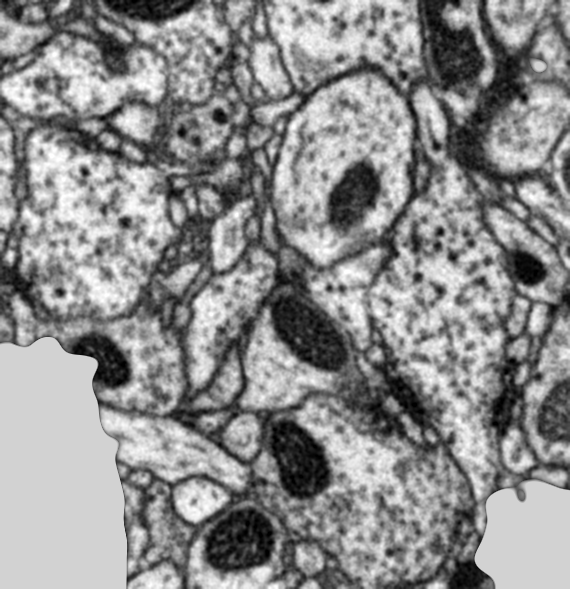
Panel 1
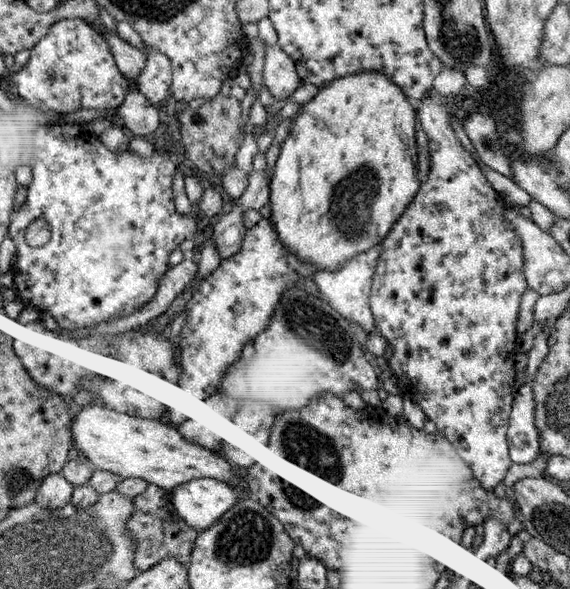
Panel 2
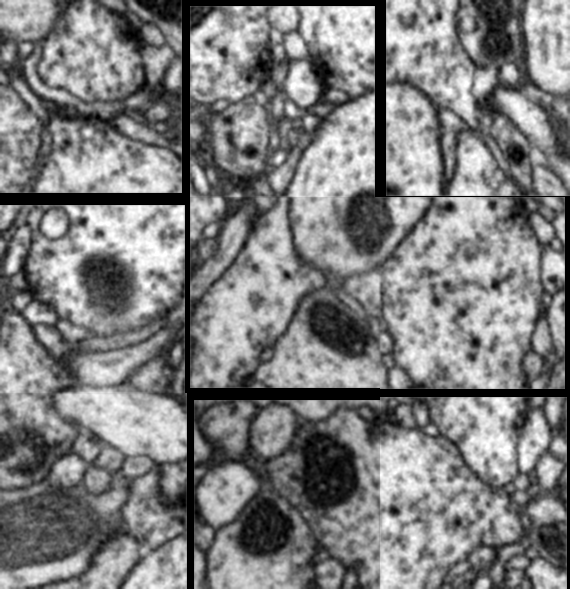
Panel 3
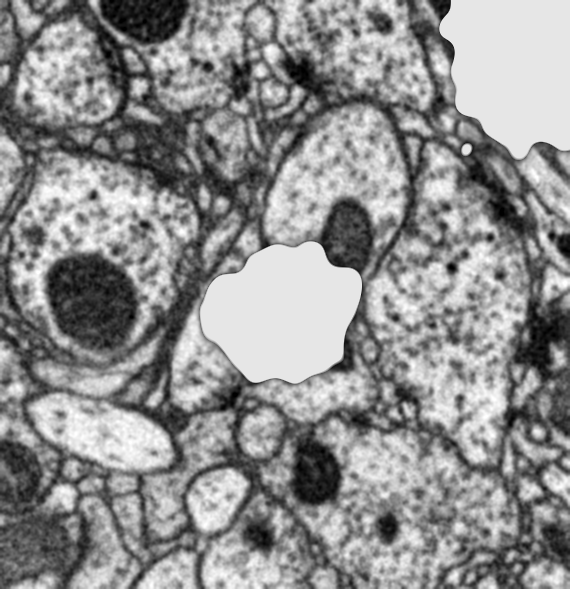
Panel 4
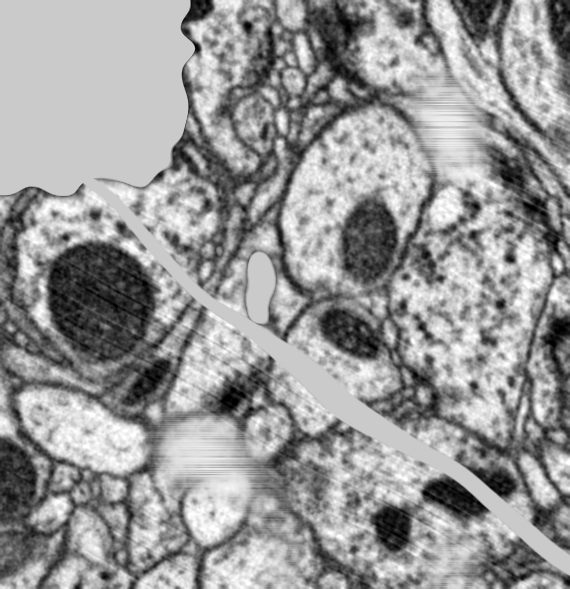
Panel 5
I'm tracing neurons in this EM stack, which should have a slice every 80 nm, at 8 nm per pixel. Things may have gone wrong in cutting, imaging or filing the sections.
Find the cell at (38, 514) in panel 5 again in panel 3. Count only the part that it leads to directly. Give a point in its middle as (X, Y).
(70, 472)

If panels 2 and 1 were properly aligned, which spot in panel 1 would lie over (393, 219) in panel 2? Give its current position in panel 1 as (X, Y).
(387, 230)

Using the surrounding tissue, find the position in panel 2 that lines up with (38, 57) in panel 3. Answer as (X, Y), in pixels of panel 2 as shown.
(20, 71)

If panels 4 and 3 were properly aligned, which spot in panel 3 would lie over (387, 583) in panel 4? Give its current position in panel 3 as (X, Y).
(391, 583)

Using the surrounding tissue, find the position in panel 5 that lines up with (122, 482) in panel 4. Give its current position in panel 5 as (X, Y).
(117, 487)

